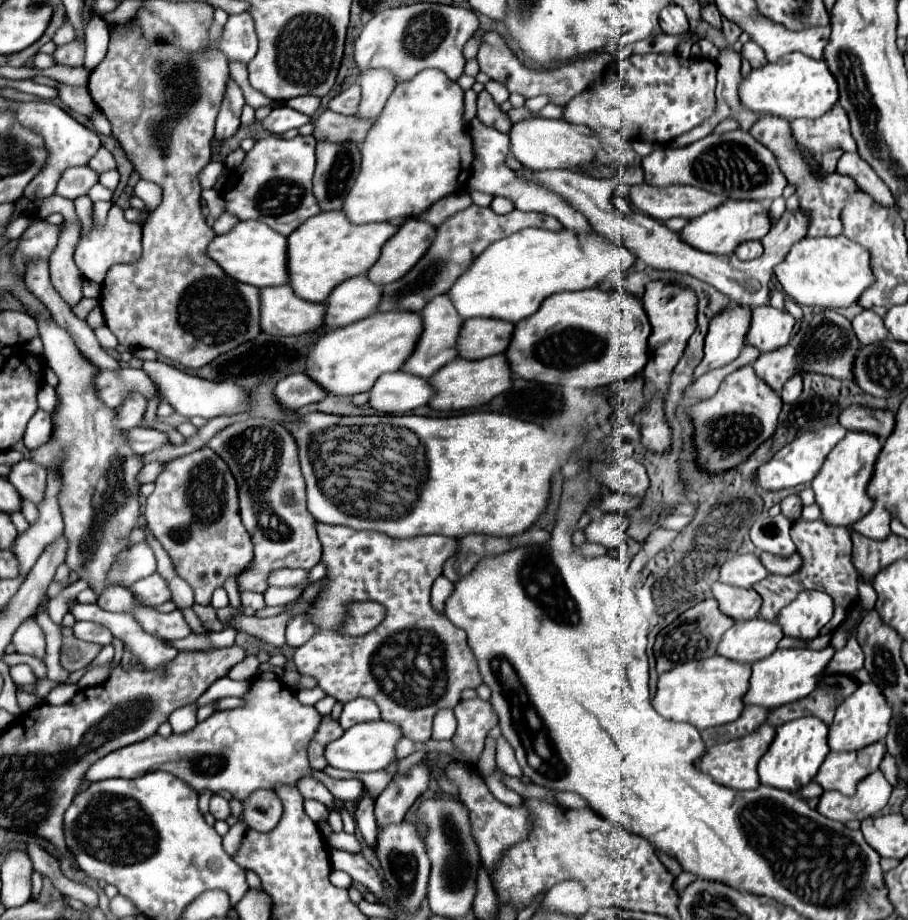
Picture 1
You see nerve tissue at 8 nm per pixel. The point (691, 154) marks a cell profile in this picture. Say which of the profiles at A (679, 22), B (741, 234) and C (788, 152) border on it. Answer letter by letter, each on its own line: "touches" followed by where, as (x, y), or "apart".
A: apart
B: touches (747, 199)
C: touches (771, 152)

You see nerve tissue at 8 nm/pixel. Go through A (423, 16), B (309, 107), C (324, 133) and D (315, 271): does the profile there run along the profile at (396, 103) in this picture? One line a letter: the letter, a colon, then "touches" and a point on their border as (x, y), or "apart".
A: touches (429, 68)
B: apart
C: touches (367, 132)
D: touches (361, 223)

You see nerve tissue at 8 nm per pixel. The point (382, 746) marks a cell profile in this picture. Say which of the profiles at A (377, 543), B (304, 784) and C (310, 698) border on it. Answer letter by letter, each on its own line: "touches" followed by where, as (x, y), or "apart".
A: touches (394, 723)
B: apart
C: apart

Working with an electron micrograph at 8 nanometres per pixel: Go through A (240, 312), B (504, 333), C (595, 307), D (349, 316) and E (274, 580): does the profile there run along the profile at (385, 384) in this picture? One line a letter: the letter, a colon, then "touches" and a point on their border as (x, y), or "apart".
A: apart
B: apart
C: apart
D: apart
E: apart

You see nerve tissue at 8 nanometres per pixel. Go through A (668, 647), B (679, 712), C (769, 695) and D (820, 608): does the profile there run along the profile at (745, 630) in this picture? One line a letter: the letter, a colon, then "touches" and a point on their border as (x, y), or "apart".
A: touches (722, 636)
B: touches (733, 659)
C: touches (765, 657)
D: touches (780, 626)

